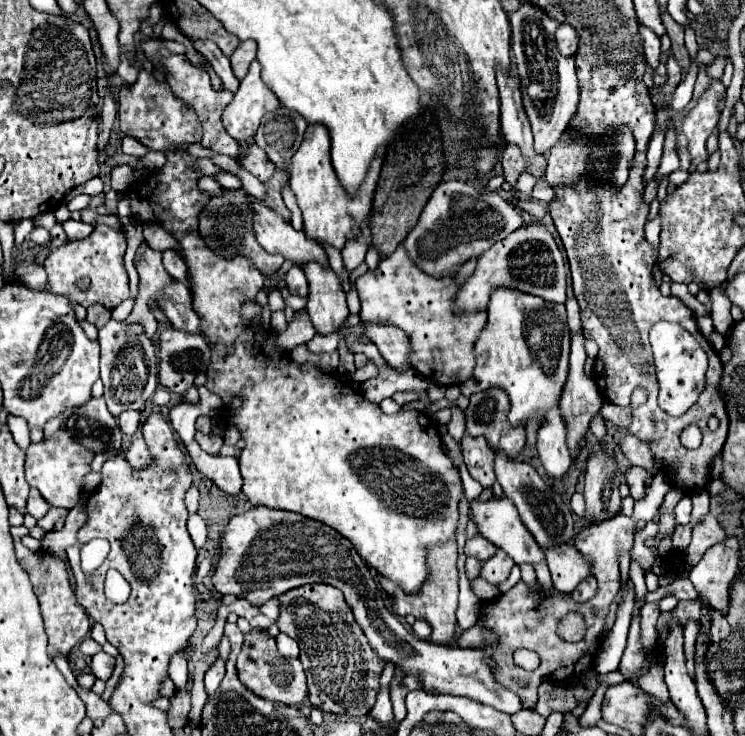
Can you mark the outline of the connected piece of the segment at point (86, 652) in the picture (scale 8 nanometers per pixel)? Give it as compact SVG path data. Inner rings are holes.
M85 638L85 640L81 642L79 650L81 650L81 654L83 654L85 658L91 658L91 656L95 656L97 652L101 652L101 646L99 646L93 638Z

